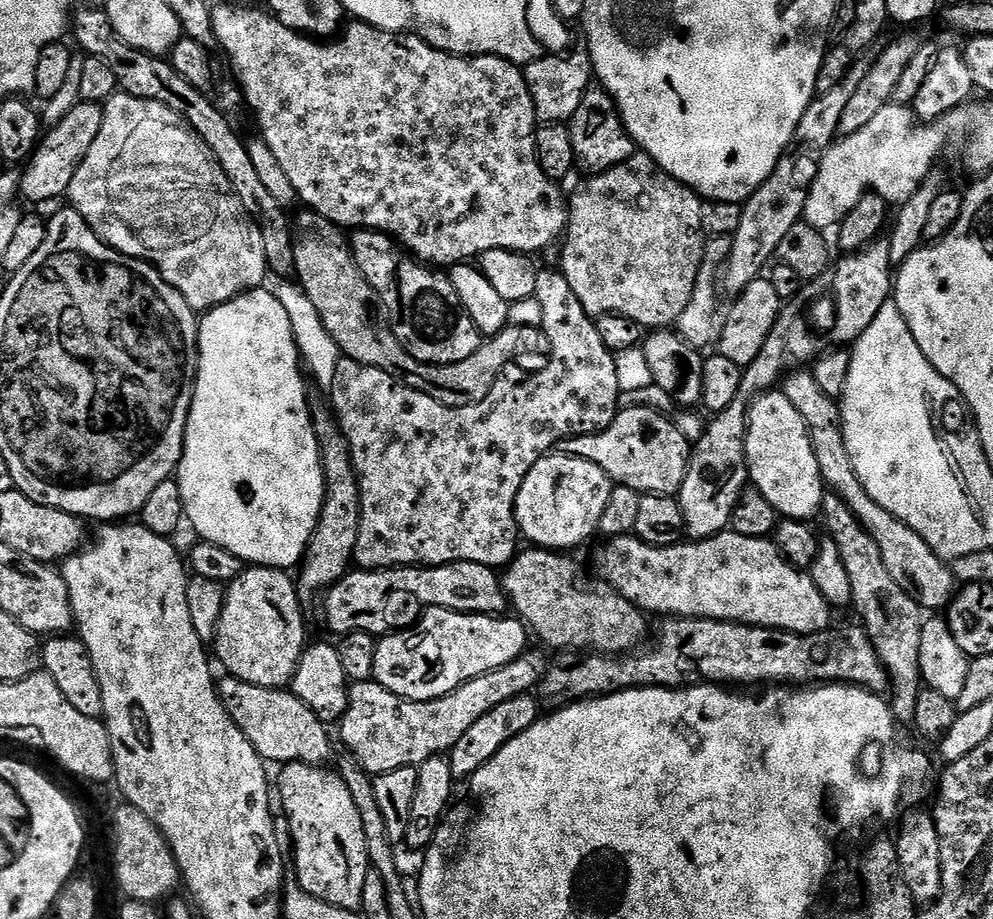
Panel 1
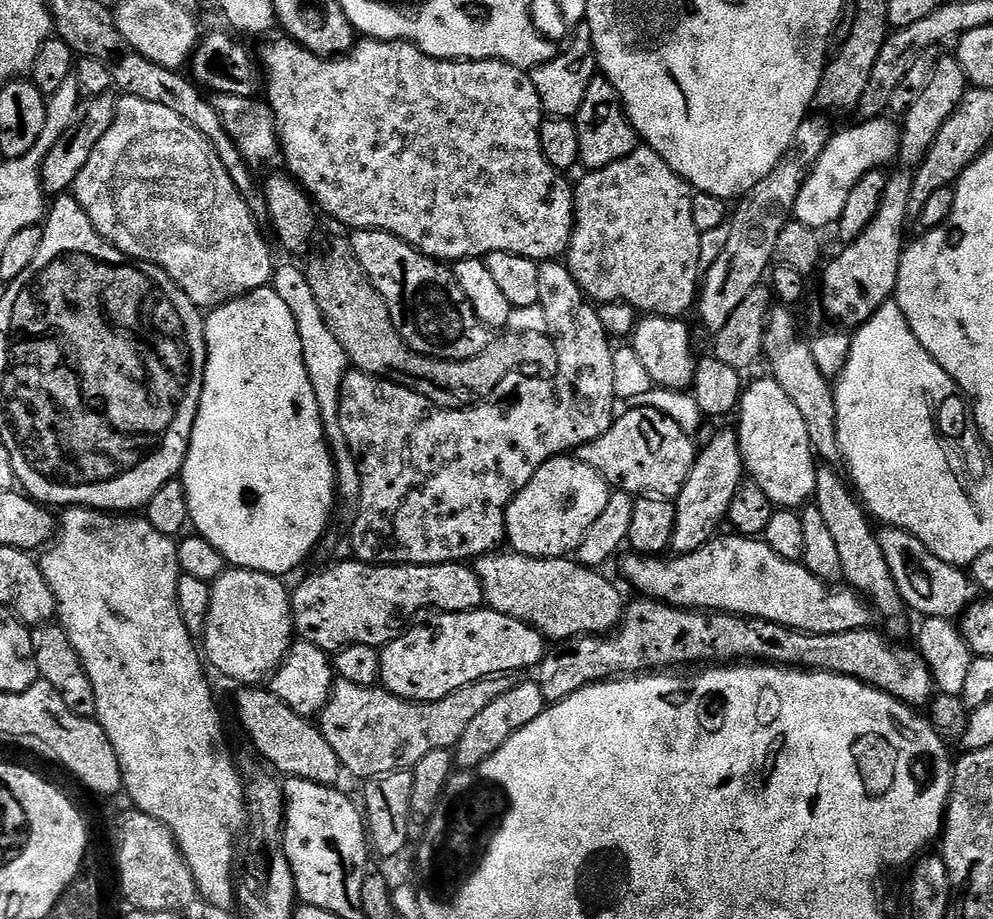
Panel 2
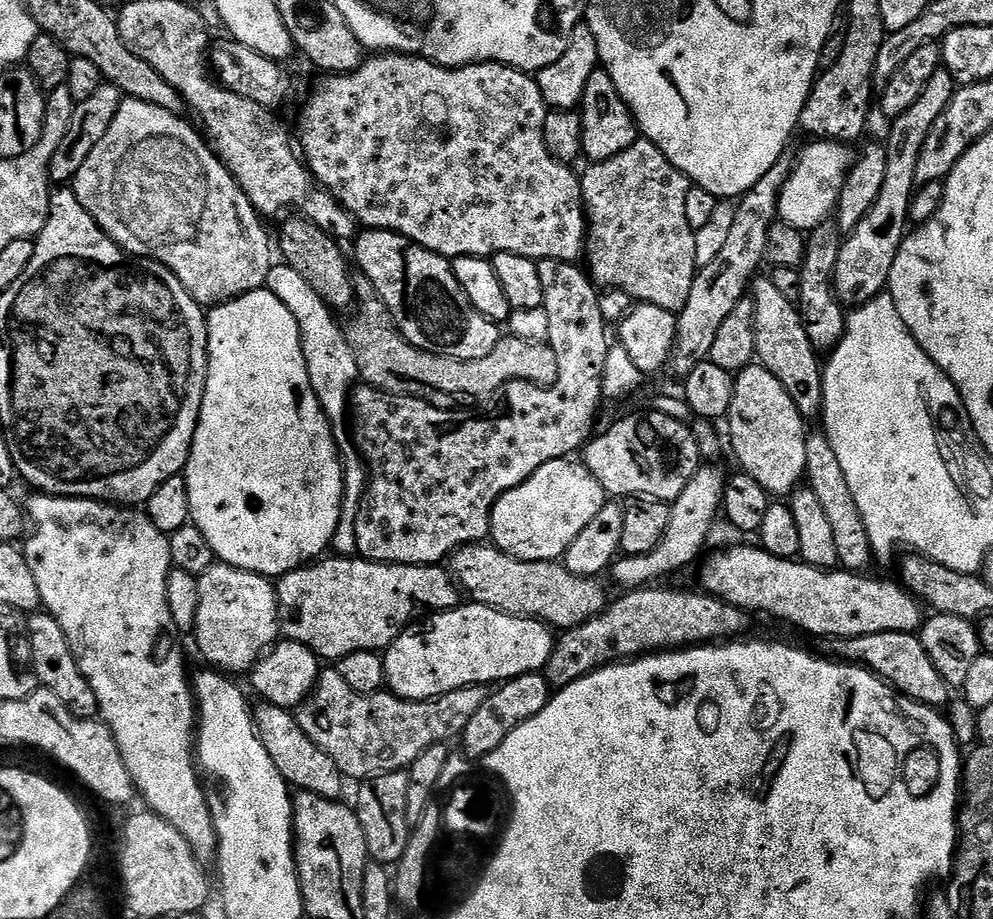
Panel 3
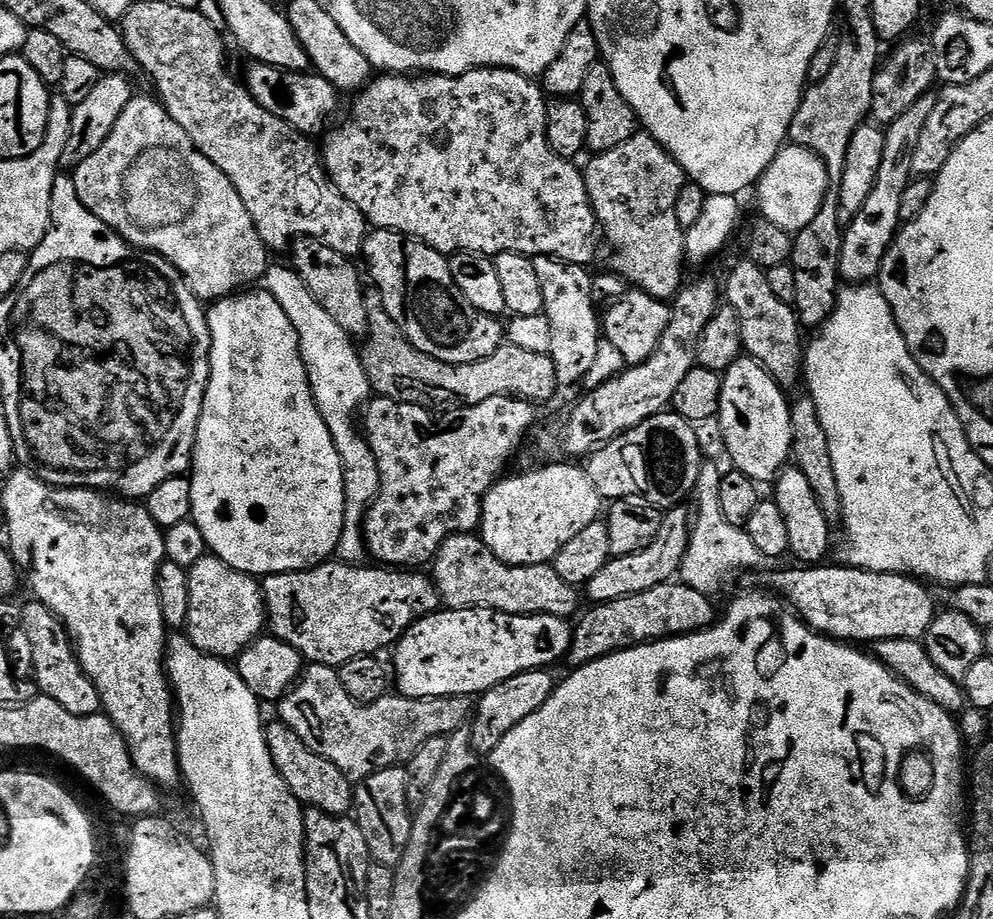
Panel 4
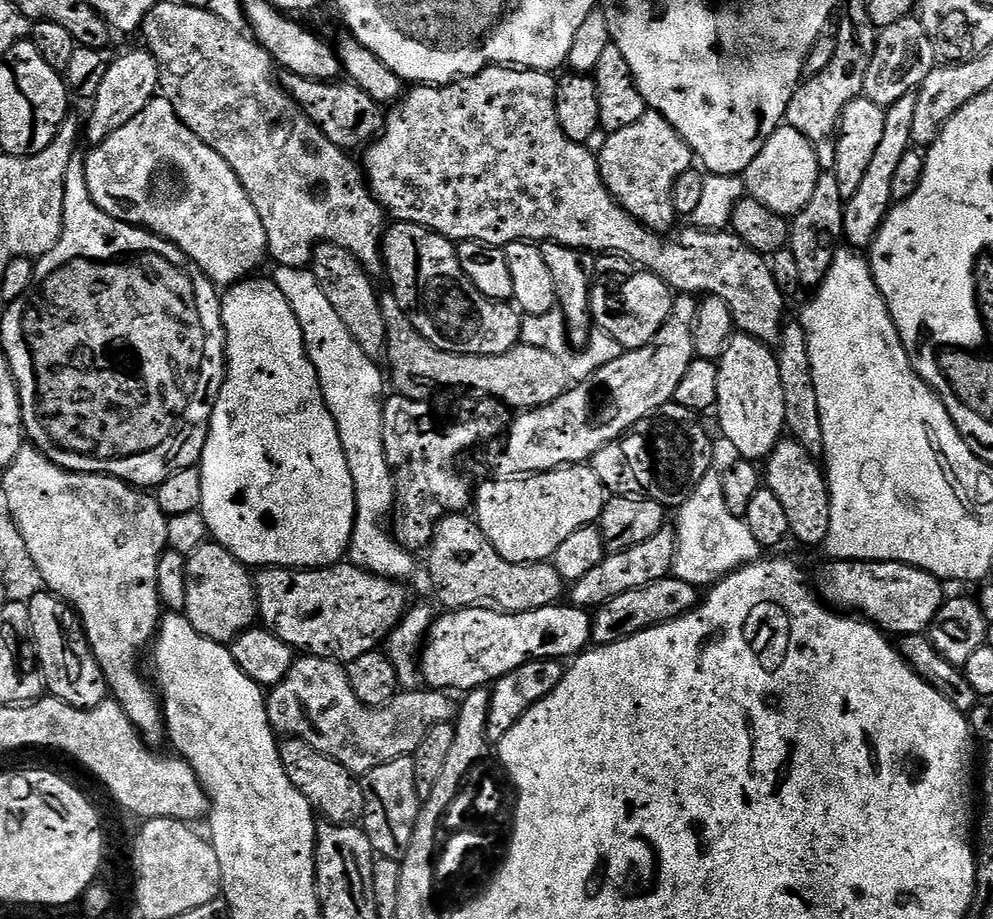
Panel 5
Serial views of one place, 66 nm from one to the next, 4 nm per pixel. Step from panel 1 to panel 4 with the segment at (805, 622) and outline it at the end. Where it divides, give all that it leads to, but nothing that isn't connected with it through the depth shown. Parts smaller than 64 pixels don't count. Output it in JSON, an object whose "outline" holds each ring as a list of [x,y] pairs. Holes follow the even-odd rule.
{"outline":[[[840,564],[833,568],[796,566],[800,568],[782,573],[775,587],[785,588],[787,599],[797,613],[816,631],[827,636],[845,638],[850,642],[875,642],[890,638],[923,641],[932,619],[938,614],[931,590],[919,584],[924,582],[904,572],[876,572],[872,568]]]}

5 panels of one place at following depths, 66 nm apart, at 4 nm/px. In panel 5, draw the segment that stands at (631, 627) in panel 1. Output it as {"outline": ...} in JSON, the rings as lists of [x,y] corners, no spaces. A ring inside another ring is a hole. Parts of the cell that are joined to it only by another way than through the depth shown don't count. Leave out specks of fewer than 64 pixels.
{"outline":[[[464,514],[445,516],[440,521],[426,555],[436,596],[448,610],[491,606],[502,612],[529,612],[557,603],[566,592],[566,582],[551,563],[506,562],[480,533],[475,519]]]}

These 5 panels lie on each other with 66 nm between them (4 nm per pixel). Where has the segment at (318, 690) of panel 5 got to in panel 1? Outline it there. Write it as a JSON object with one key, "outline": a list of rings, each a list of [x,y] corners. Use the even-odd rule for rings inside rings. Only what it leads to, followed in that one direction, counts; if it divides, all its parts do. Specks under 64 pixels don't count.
{"outline":[[[526,650],[514,662],[474,678],[442,698],[434,698],[426,702],[404,700],[401,696],[394,695],[393,692],[375,682],[353,683],[348,693],[348,709],[344,717],[338,721],[340,740],[348,747],[345,749],[367,773],[371,768],[385,768],[387,772],[414,768],[422,762],[426,762],[426,758],[443,756],[451,752],[454,742],[458,742],[458,738],[462,738],[462,734],[466,734],[466,730],[470,730],[470,726],[474,726],[474,722],[478,722],[478,718],[482,718],[482,714],[494,710],[494,706],[506,702],[509,698],[529,695],[539,685],[540,680],[544,677],[546,660],[532,651]]]}

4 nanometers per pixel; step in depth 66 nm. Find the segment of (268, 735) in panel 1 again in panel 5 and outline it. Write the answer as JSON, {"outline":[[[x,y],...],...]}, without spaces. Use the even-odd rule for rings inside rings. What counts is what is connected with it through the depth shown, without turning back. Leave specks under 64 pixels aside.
{"outline":[[[288,738],[285,741],[280,744],[280,757],[287,777],[312,806],[319,813],[321,811],[324,818],[331,823],[353,825],[361,821],[365,810],[365,796],[363,785],[357,782],[355,775],[348,772],[338,761],[331,760],[311,748],[304,740]]]}

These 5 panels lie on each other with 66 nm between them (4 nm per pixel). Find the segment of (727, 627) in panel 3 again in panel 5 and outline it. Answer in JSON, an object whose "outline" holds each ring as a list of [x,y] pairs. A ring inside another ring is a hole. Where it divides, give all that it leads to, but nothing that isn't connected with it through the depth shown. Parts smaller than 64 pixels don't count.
{"outline":[[[675,578],[650,582],[650,586],[618,594],[618,598],[610,598],[601,608],[595,609],[592,616],[591,643],[596,646],[613,644],[647,628],[654,628],[657,624],[678,620],[692,611],[701,600],[701,589],[695,588],[690,582],[682,582]]]}

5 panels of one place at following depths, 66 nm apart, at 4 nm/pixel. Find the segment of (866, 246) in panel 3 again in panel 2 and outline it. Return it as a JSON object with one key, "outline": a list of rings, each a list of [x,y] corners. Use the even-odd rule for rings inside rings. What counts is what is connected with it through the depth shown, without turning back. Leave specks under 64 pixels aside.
{"outline":[[[941,55],[930,74],[930,82],[926,82],[926,90],[918,94],[918,102],[903,113],[904,128],[898,132],[898,164],[902,167],[888,176],[888,185],[882,194],[882,202],[878,206],[878,214],[874,214],[874,222],[862,230],[857,240],[847,241],[844,249],[823,269],[824,272],[824,308],[840,324],[859,326],[867,324],[868,319],[881,306],[893,299],[898,282],[900,256],[905,250],[904,227],[910,223],[908,207],[910,206],[910,190],[912,189],[913,170],[919,168],[924,156],[930,150],[938,130],[956,113],[956,107],[962,102],[964,93],[970,85],[962,66],[955,55]]]}

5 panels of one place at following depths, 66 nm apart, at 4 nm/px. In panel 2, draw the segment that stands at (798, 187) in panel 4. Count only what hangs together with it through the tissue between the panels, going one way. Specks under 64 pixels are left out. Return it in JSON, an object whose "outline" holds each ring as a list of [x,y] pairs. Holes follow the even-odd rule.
{"outline":[[[877,118],[856,122],[853,128],[845,132],[837,131],[828,140],[826,150],[812,167],[812,173],[806,178],[794,209],[795,219],[806,226],[817,230],[825,230],[837,223],[846,206],[846,198],[850,190],[854,190],[857,180],[861,180],[868,172],[879,169],[880,164],[888,164],[898,156],[898,128],[888,118]]]}

